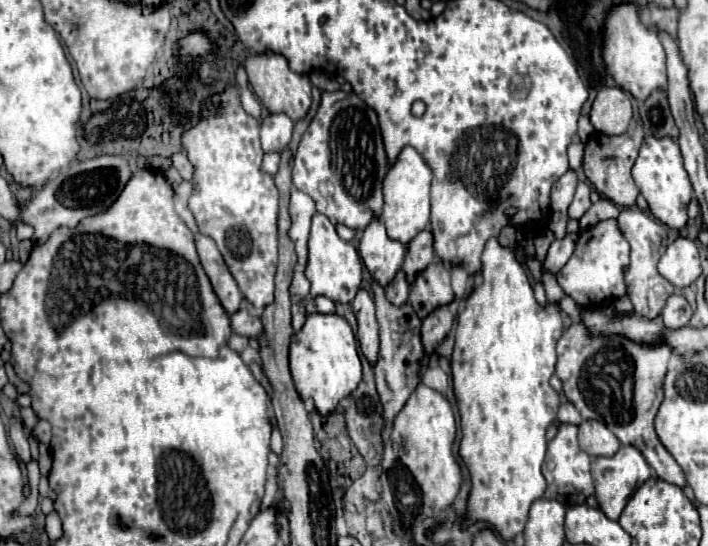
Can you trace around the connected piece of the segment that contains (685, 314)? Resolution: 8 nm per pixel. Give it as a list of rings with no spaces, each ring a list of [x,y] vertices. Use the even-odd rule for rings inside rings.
[[[673,294],[669,296],[669,300],[665,302],[665,308],[661,312],[661,318],[663,318],[663,324],[669,328],[669,330],[675,330],[675,328],[683,328],[687,326],[689,318],[691,318],[691,306],[687,304],[687,300],[681,296],[681,294]]]

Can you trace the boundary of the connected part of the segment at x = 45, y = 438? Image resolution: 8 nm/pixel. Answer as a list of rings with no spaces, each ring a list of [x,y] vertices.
[[[39,420],[37,426],[35,426],[35,430],[33,430],[33,434],[35,434],[35,438],[39,442],[49,444],[51,442],[51,426],[49,426],[49,422],[47,420]]]

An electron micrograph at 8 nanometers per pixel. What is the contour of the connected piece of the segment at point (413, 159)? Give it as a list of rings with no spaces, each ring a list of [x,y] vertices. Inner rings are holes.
[[[405,146],[397,160],[391,164],[385,180],[383,180],[383,212],[381,220],[387,226],[387,234],[403,244],[409,244],[421,230],[429,226],[429,190],[431,190],[433,170],[429,168],[427,160],[413,148]]]

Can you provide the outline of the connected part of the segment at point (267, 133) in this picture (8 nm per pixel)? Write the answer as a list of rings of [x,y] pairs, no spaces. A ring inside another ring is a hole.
[[[269,114],[261,122],[261,146],[265,152],[281,152],[293,132],[293,120],[287,114]]]

